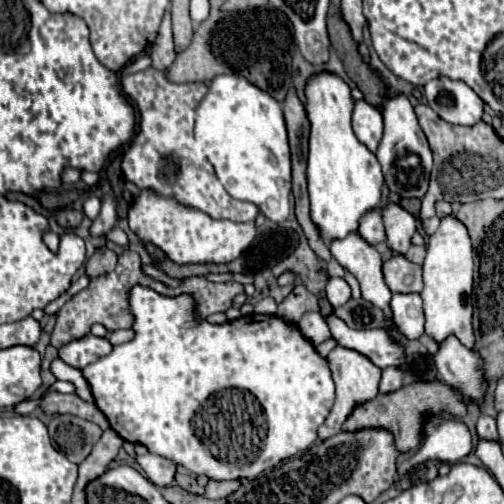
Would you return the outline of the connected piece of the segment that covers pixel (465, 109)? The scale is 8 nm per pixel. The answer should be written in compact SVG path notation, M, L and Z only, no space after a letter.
M435 78L425 84L427 104L449 124L473 126L483 116L483 100L463 82Z

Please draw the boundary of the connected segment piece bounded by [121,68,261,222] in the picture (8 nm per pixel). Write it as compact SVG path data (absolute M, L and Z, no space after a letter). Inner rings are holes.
M155 68L127 74L121 84L123 92L139 112L137 136L125 148L121 164L127 180L137 184L139 188L151 188L163 196L173 194L179 202L193 206L217 220L225 218L233 222L253 222L261 214L255 204L231 198L215 178L215 170L211 170L207 156L199 148L195 148L193 122L195 110L203 94L207 94L205 84L173 84L165 78L163 72Z

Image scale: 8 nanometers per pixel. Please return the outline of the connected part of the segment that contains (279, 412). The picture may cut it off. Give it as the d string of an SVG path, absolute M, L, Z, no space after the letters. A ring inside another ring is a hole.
M135 284L129 290L129 312L133 316L133 340L113 346L113 350L93 362L91 366L83 368L83 376L91 386L93 398L97 408L107 416L111 428L127 442L137 442L147 446L151 454L169 458L173 464L185 466L193 474L203 474L211 480L241 480L241 478L257 478L265 468L271 468L279 464L285 458L295 456L297 452L307 450L317 440L317 428L325 422L327 414L333 408L335 402L335 384L331 378L331 370L327 366L327 360L321 358L313 344L299 332L299 328L291 322L281 320L279 316L265 316L265 314L249 314L241 316L233 322L225 324L209 324L205 318L199 318L195 300L191 294L179 294L179 296L163 296L147 286Z

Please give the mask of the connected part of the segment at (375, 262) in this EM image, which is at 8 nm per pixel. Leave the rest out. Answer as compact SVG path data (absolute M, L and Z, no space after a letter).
M349 234L339 242L331 242L329 250L337 262L359 280L363 298L381 308L385 320L393 320L389 306L393 294L383 280L383 260L379 252L371 244L363 242L359 234Z

